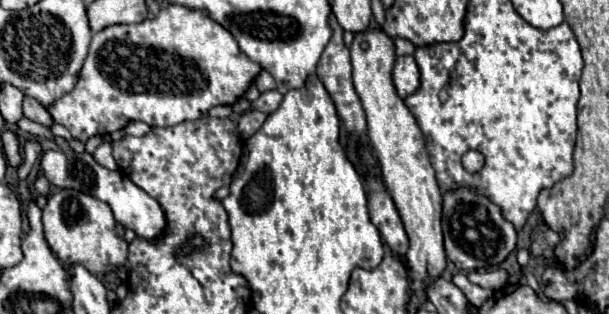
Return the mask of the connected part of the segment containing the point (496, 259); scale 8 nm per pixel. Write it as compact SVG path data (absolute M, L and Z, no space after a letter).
M468 188L456 192L444 192L442 232L446 258L456 264L458 270L478 270L498 266L516 248L516 230L504 220L500 208L486 196L476 196Z

